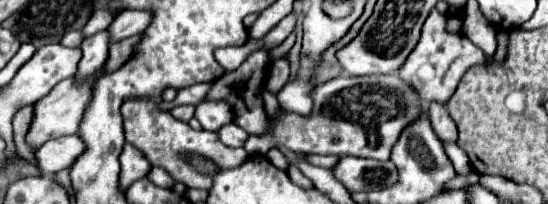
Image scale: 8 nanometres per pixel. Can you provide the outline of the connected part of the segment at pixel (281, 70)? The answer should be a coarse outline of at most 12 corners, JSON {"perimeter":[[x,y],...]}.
{"perimeter":[[277,59],[269,67],[267,89],[277,95],[289,81],[289,61]]}

